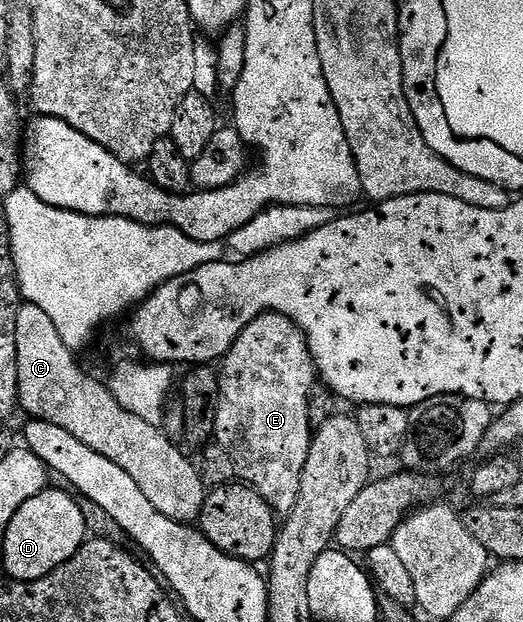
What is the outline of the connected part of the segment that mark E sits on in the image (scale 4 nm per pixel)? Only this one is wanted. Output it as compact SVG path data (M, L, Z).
M263 312L258 318L251 320L238 333L234 346L230 346L230 350L225 354L222 363L219 365L218 375L220 377L220 401L218 402L215 443L220 444L222 450L226 450L226 454L230 454L230 458L234 458L237 477L247 484L248 487L254 489L272 507L273 512L281 517L286 517L290 514L290 510L294 510L294 502L298 502L298 486L302 482L302 470L306 466L306 458L310 454L314 431L308 417L308 399L310 398L310 390L318 382L318 373L316 371L316 364L312 361L312 355L308 349L306 338L302 334L300 327L294 322L290 322L290 318L286 318L277 312Z

